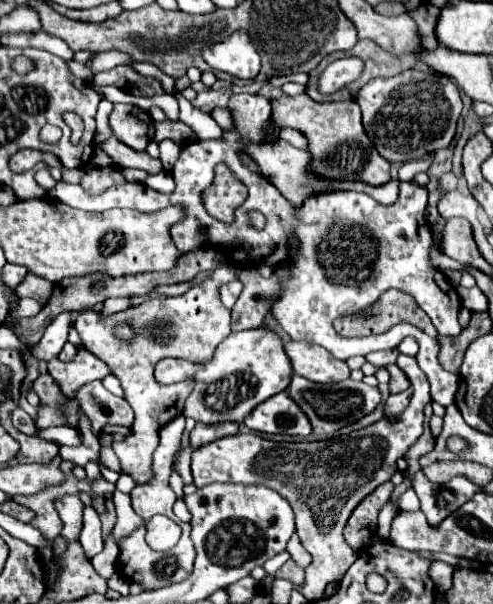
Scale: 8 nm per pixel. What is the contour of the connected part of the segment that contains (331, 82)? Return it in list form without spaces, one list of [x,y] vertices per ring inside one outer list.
[[[346,56],[330,62],[320,76],[318,90],[324,95],[336,94],[350,84],[348,70],[352,70],[352,82],[356,82],[364,72],[364,60],[358,56]]]

